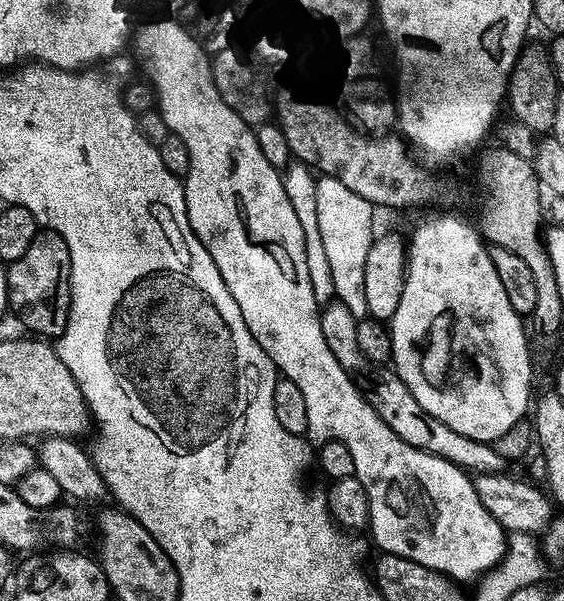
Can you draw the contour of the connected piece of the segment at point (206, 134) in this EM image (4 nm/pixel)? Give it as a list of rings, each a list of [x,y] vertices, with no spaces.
[[[162,16],[159,18],[162,18],[159,22],[146,22],[143,26],[141,23],[133,31],[132,50],[134,46],[135,55],[133,54],[133,57],[136,59],[140,70],[147,74],[143,75],[154,88],[156,109],[162,115],[167,131],[176,135],[180,140],[184,140],[184,148],[188,148],[190,167],[184,175],[188,224],[192,224],[192,232],[196,232],[200,244],[204,244],[204,248],[208,248],[212,260],[216,260],[216,268],[220,268],[220,276],[224,280],[228,292],[232,292],[232,300],[236,300],[236,304],[240,304],[240,316],[244,316],[244,324],[248,324],[248,332],[252,332],[252,336],[258,341],[260,348],[264,348],[267,357],[271,358],[274,365],[278,367],[281,377],[291,378],[296,384],[296,388],[300,388],[301,394],[304,395],[304,409],[308,411],[306,434],[311,439],[318,438],[317,440],[322,442],[340,440],[344,444],[348,444],[348,452],[352,452],[352,460],[356,460],[354,477],[361,480],[364,484],[364,492],[368,492],[368,504],[370,505],[368,534],[372,542],[372,537],[374,537],[375,544],[379,546],[377,549],[381,553],[395,554],[396,556],[404,556],[408,560],[416,560],[416,564],[424,564],[424,568],[432,568],[436,572],[446,574],[459,584],[472,581],[477,574],[483,573],[482,575],[485,575],[506,557],[508,549],[507,531],[503,530],[502,525],[492,516],[492,512],[488,512],[488,508],[484,508],[484,504],[474,487],[471,475],[467,471],[461,470],[460,467],[453,466],[448,460],[444,460],[440,456],[432,456],[420,448],[412,448],[412,444],[404,444],[404,440],[400,440],[400,436],[396,436],[396,432],[392,432],[392,428],[388,428],[388,424],[384,424],[384,420],[380,420],[380,416],[374,411],[372,404],[368,404],[368,400],[362,395],[358,385],[350,379],[350,373],[342,367],[340,360],[336,360],[336,356],[332,356],[332,348],[328,348],[328,344],[324,344],[324,332],[320,332],[322,315],[320,313],[320,304],[312,292],[312,281],[309,280],[308,276],[308,256],[306,255],[304,228],[300,228],[300,220],[296,217],[296,211],[292,209],[292,200],[288,200],[288,192],[286,191],[283,175],[272,164],[268,164],[264,152],[260,152],[258,136],[252,129],[251,123],[243,120],[227,104],[224,96],[220,96],[220,92],[214,83],[211,55],[202,47],[201,42],[198,41],[191,31],[189,34],[180,23],[173,22],[170,19],[173,17]]]

